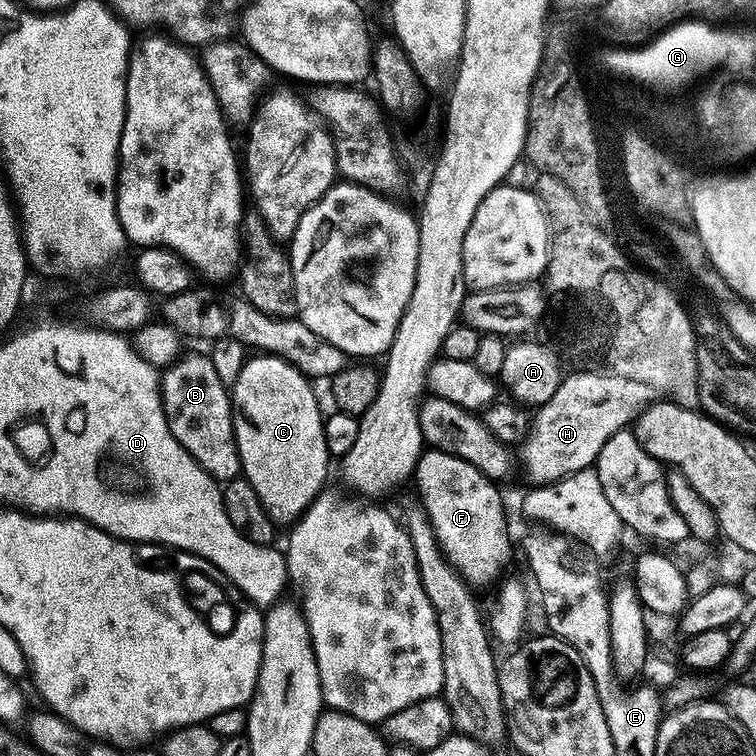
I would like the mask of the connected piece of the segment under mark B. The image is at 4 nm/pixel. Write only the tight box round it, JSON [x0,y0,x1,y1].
[160,355,241,482]

